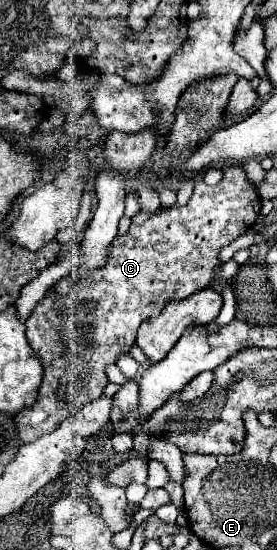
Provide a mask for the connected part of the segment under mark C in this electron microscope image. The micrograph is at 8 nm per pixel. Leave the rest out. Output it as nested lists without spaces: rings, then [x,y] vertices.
[[[225,163],[223,179],[215,187],[197,183],[187,205],[161,207],[155,213],[139,211],[131,221],[131,229],[125,235],[117,235],[111,243],[107,263],[103,267],[81,273],[73,283],[69,283],[69,277],[59,279],[25,321],[27,339],[41,357],[45,375],[39,387],[37,401],[17,413],[17,431],[21,443],[29,443],[45,433],[55,431],[69,415],[77,413],[83,405],[99,399],[105,385],[109,383],[105,367],[117,363],[119,355],[131,351],[141,321],[157,315],[169,303],[169,299],[185,299],[209,287],[221,267],[221,249],[235,241],[241,233],[249,231],[255,225],[259,213],[261,199],[255,183],[247,179],[241,163],[237,163],[237,167]]]

